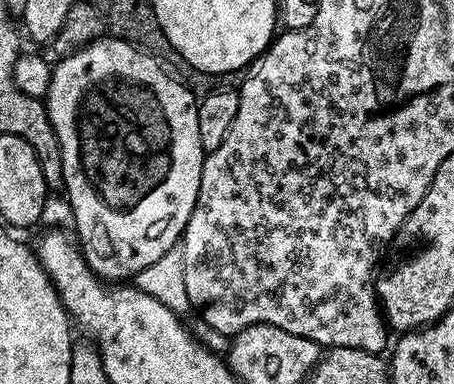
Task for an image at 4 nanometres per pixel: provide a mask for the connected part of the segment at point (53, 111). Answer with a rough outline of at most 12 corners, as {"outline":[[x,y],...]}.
{"outline":[[96,38],[52,71],[79,248],[177,248],[205,151],[164,65]]}

